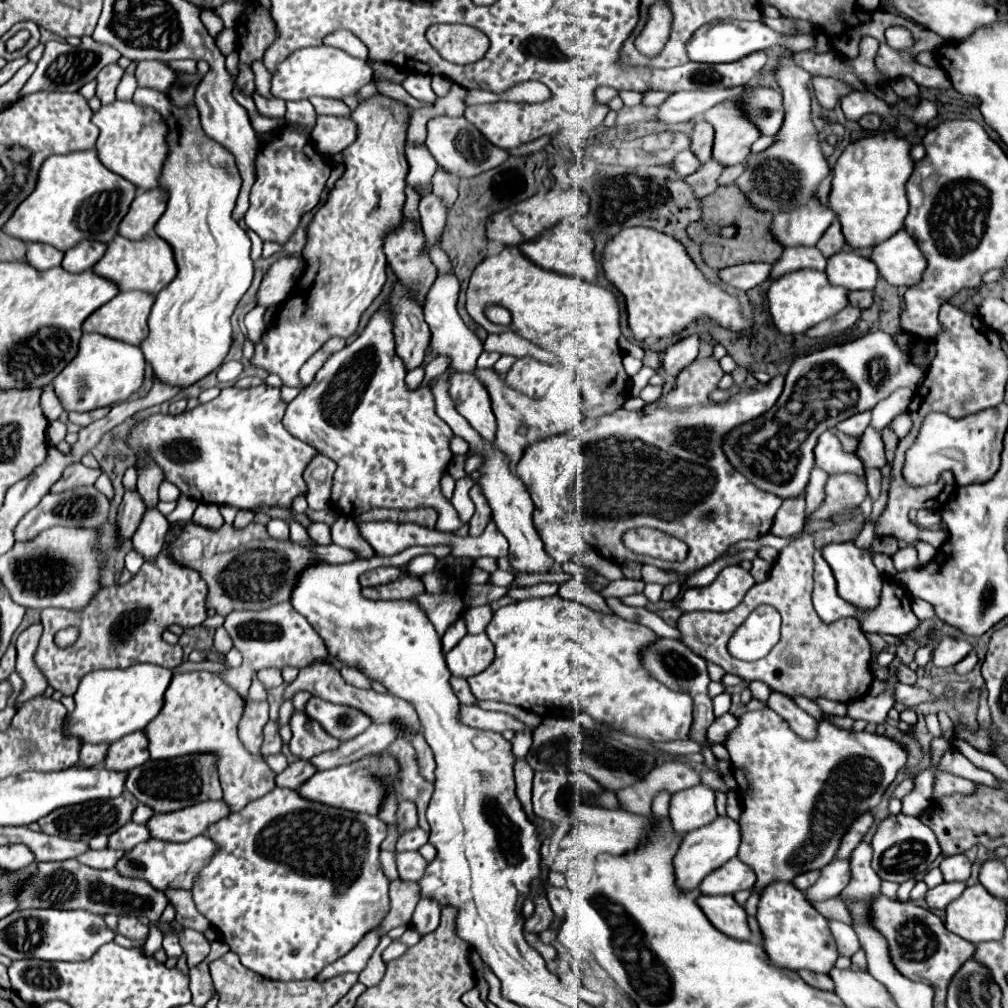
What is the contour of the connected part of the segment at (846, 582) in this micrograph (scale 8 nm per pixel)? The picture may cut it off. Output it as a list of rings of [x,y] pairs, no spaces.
[[[844,541],[844,543],[830,543],[830,545],[822,547],[822,557],[830,565],[830,569],[836,577],[836,583],[838,583],[838,595],[844,601],[854,605],[862,613],[876,609],[876,605],[880,603],[880,591],[882,591],[884,579],[878,573],[878,569],[874,567],[868,551],[858,549],[852,541]]]

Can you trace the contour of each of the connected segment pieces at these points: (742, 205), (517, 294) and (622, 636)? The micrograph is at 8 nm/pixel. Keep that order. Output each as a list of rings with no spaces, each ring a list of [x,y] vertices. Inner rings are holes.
[[[734,185],[718,187],[714,193],[706,195],[700,201],[700,209],[702,209],[702,221],[690,223],[686,231],[688,231],[688,237],[700,245],[702,259],[704,259],[706,265],[710,265],[714,269],[724,269],[724,267],[730,267],[730,265],[752,263],[752,261],[774,263],[780,257],[780,253],[782,253],[780,243],[776,243],[772,239],[772,235],[768,233],[768,225],[772,223],[772,215],[770,213],[760,213],[760,211],[752,209],[746,203],[744,195]],[[710,225],[714,225],[714,227],[734,225],[736,227],[736,235],[732,239],[724,239],[720,235],[708,233]]]
[[[504,247],[502,253],[486,257],[472,273],[466,289],[466,311],[488,333],[514,331],[534,345],[556,355],[558,363],[578,373],[582,389],[580,411],[584,417],[610,415],[628,399],[628,377],[618,347],[620,323],[616,295],[604,287],[544,271],[528,261],[518,247]],[[500,305],[510,311],[512,325],[502,327],[486,317],[486,307]]]
[[[552,595],[552,597],[544,597],[544,599],[526,599],[526,601],[518,601],[518,603],[500,607],[498,611],[494,611],[494,617],[492,617],[490,625],[486,627],[486,635],[490,637],[490,641],[496,647],[496,657],[494,657],[494,661],[492,661],[492,665],[488,669],[484,669],[482,673],[478,673],[478,675],[474,675],[474,677],[468,679],[470,689],[472,689],[472,693],[478,699],[492,699],[492,701],[510,703],[510,705],[528,709],[528,711],[532,711],[532,713],[536,713],[540,717],[548,715],[548,709],[556,709],[556,707],[564,707],[566,705],[566,707],[574,707],[574,709],[578,709],[582,713],[588,713],[598,725],[604,725],[604,727],[610,727],[612,731],[628,733],[628,735],[634,735],[634,737],[640,737],[640,739],[648,739],[648,741],[656,741],[656,743],[676,741],[676,739],[688,739],[688,733],[690,733],[690,727],[692,727],[692,699],[686,693],[670,691],[666,685],[662,685],[660,681],[656,681],[644,669],[644,663],[642,663],[644,649],[658,639],[658,635],[652,629],[648,629],[648,627],[644,627],[640,623],[624,621],[622,617],[616,617],[616,615],[596,613],[596,611],[592,611],[592,609],[576,603],[576,601],[566,601],[560,595]]]

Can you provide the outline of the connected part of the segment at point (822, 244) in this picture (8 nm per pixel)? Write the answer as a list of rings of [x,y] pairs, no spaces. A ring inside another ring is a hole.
[[[834,221],[834,223],[826,229],[826,233],[824,233],[824,235],[820,237],[820,241],[816,243],[816,247],[822,251],[824,257],[832,257],[832,255],[836,255],[836,253],[842,251],[842,247],[844,247],[844,235],[842,235],[842,231],[840,231],[840,223],[838,223],[838,221]]]

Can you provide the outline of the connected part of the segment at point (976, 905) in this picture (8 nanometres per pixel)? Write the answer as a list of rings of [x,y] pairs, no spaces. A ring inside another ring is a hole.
[[[982,885],[966,887],[966,891],[946,907],[946,927],[952,933],[956,933],[958,937],[962,937],[974,945],[984,943],[984,941],[1002,939],[1004,925],[1006,925],[1006,903],[992,897]]]

